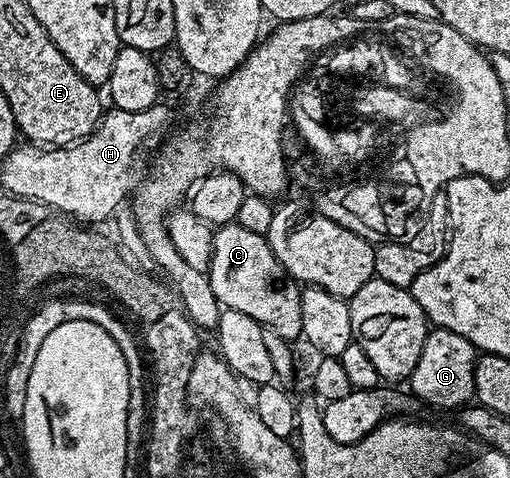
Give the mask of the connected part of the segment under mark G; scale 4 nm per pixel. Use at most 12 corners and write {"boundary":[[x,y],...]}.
{"boundary":[[430,328],[407,378],[418,402],[454,410],[475,397],[479,350]]}

